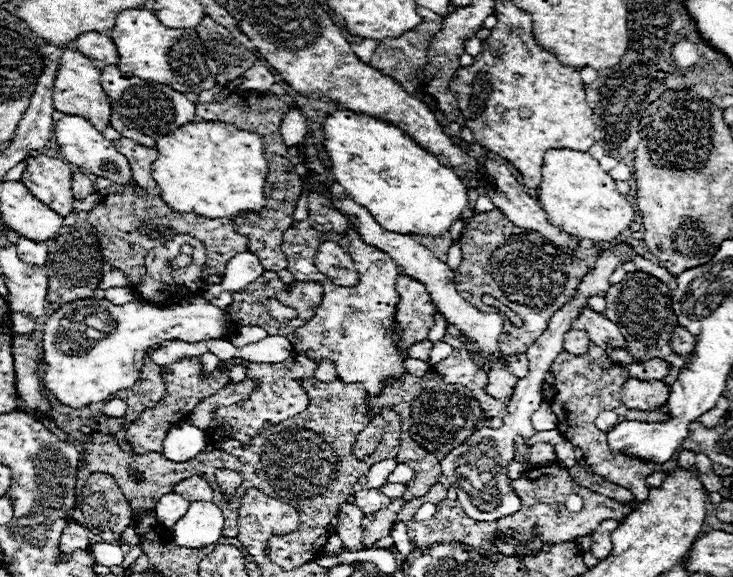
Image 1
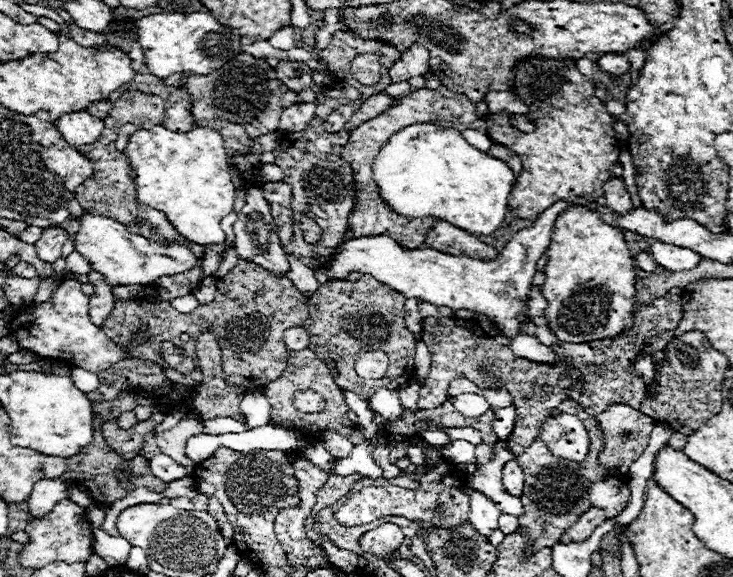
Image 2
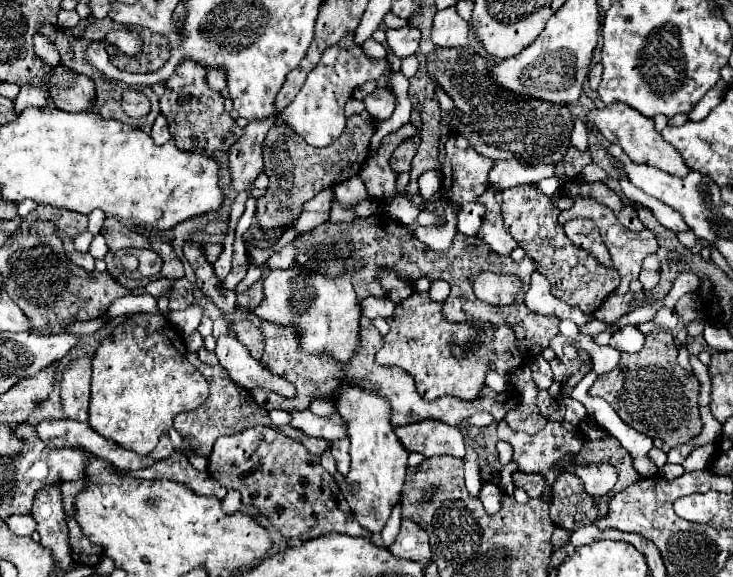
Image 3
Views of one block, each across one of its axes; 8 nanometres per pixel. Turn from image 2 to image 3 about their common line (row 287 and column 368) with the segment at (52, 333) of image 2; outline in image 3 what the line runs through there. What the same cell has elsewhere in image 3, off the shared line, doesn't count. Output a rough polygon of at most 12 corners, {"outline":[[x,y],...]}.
{"outline":[[346,34],[280,116],[310,146],[344,132],[354,88],[386,60]]}

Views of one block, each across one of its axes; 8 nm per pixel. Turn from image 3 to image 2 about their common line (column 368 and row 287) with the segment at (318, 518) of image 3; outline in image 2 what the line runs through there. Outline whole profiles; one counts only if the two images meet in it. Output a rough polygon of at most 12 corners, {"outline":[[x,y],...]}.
{"outline":[[536,286],[528,298],[528,316],[542,316],[548,302]]}

